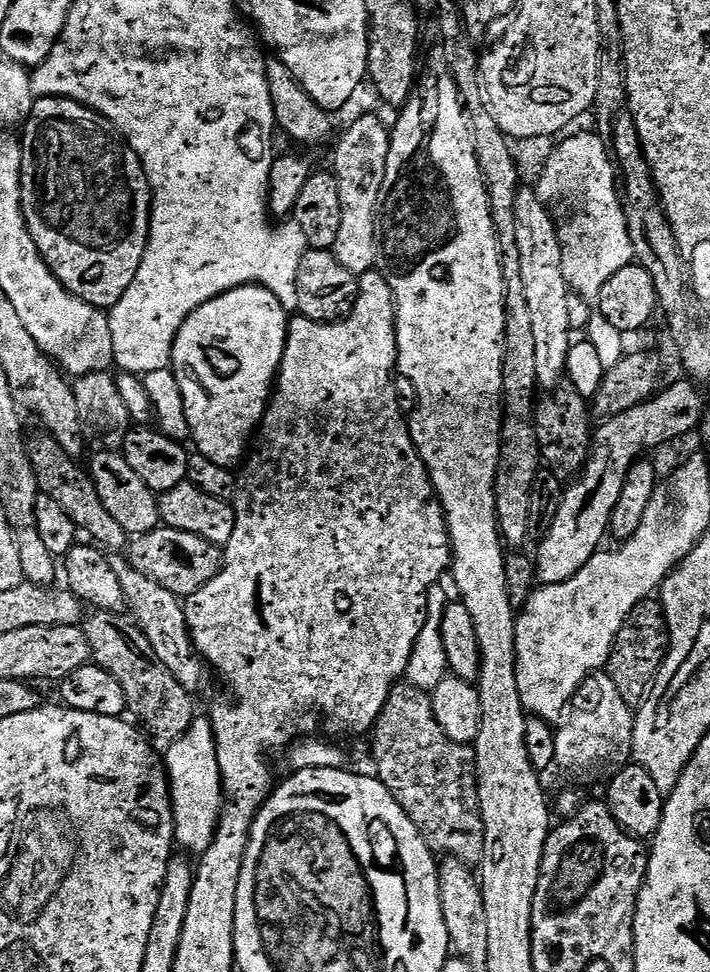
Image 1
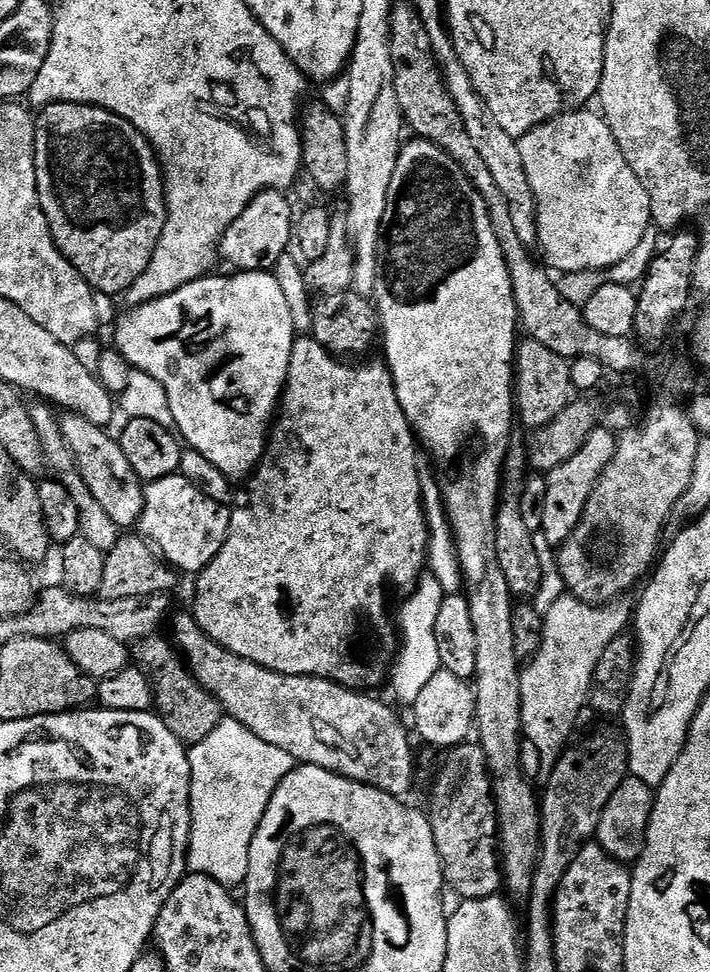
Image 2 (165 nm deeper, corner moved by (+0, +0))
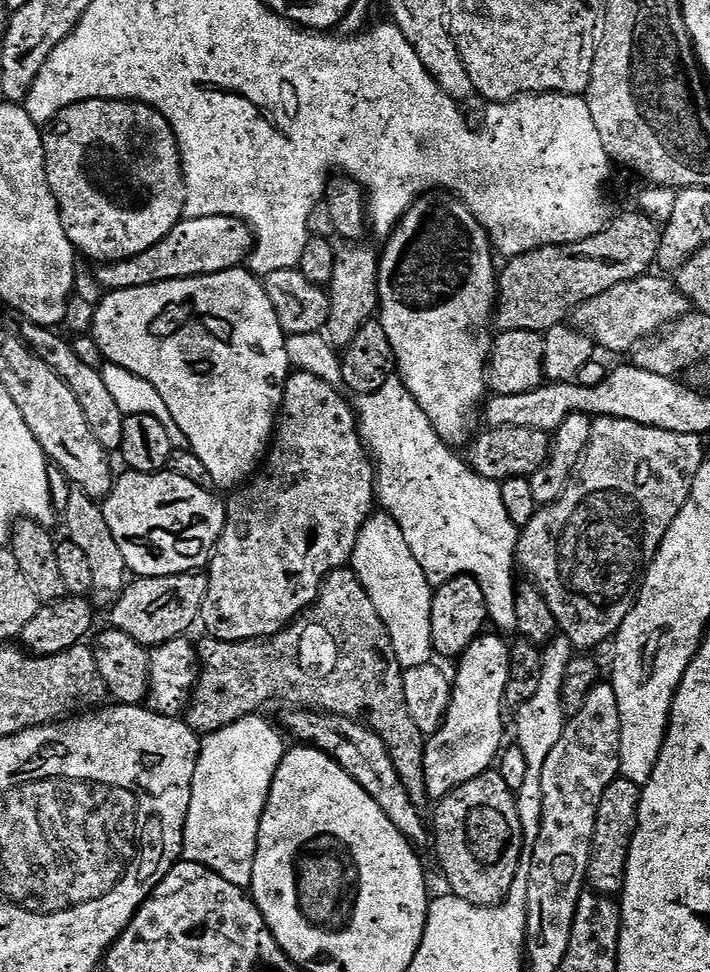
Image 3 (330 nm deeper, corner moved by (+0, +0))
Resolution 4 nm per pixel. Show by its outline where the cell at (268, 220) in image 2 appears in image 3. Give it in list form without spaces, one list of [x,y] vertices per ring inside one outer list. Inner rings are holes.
[[[189,216],[174,226],[162,242],[134,254],[134,258],[114,260],[99,265],[96,280],[108,292],[134,290],[138,286],[150,286],[158,282],[185,280],[191,276],[209,276],[241,267],[251,257],[254,233],[244,221],[233,216],[194,218]]]

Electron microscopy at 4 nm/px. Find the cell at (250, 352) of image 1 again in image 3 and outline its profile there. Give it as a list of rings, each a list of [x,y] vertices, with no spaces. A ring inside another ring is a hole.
[[[241,266],[209,276],[191,276],[185,280],[138,286],[134,290],[108,292],[105,297],[104,301],[99,301],[95,305],[96,313],[90,333],[98,342],[98,350],[103,354],[105,361],[122,366],[122,370],[130,370],[130,374],[138,374],[138,378],[146,378],[146,382],[150,382],[150,386],[154,386],[154,390],[162,394],[162,402],[166,402],[166,410],[170,410],[174,422],[178,422],[178,430],[186,434],[188,447],[194,454],[198,454],[198,458],[202,458],[206,470],[210,470],[210,478],[214,478],[217,489],[235,490],[241,487],[261,467],[269,451],[270,441],[273,439],[278,423],[280,403],[284,401],[284,387],[290,375],[286,354],[286,333],[278,322],[274,302],[270,302],[263,283],[247,267]]]

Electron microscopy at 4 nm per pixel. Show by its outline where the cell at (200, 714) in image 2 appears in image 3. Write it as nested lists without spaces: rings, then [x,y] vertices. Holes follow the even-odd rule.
[[[345,566],[331,572],[320,589],[320,597],[316,599],[316,603],[276,636],[269,636],[267,640],[242,642],[204,638],[204,641],[196,644],[196,656],[200,659],[200,677],[196,680],[196,688],[192,691],[192,700],[188,703],[186,713],[190,730],[194,730],[201,737],[208,736],[242,718],[259,713],[260,707],[271,700],[281,700],[282,703],[288,704],[284,706],[292,708],[329,712],[335,716],[359,720],[377,732],[388,747],[398,776],[402,778],[402,784],[406,786],[406,792],[410,794],[414,806],[421,810],[429,807],[424,753],[426,738],[422,730],[418,730],[414,718],[410,718],[410,710],[406,710],[404,669],[400,667],[394,654],[390,634],[382,618],[378,618],[374,602],[370,602],[370,594],[366,594],[362,582],[351,567]]]

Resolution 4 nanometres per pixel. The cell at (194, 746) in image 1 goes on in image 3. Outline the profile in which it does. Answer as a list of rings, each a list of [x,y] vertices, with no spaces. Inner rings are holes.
[[[260,714],[247,716],[201,739],[200,757],[190,794],[190,810],[184,827],[183,859],[206,866],[214,870],[214,874],[226,878],[226,882],[234,882],[234,886],[245,890],[252,887],[260,819],[272,789],[274,774],[286,751],[285,737],[279,731],[276,733],[262,717]]]

